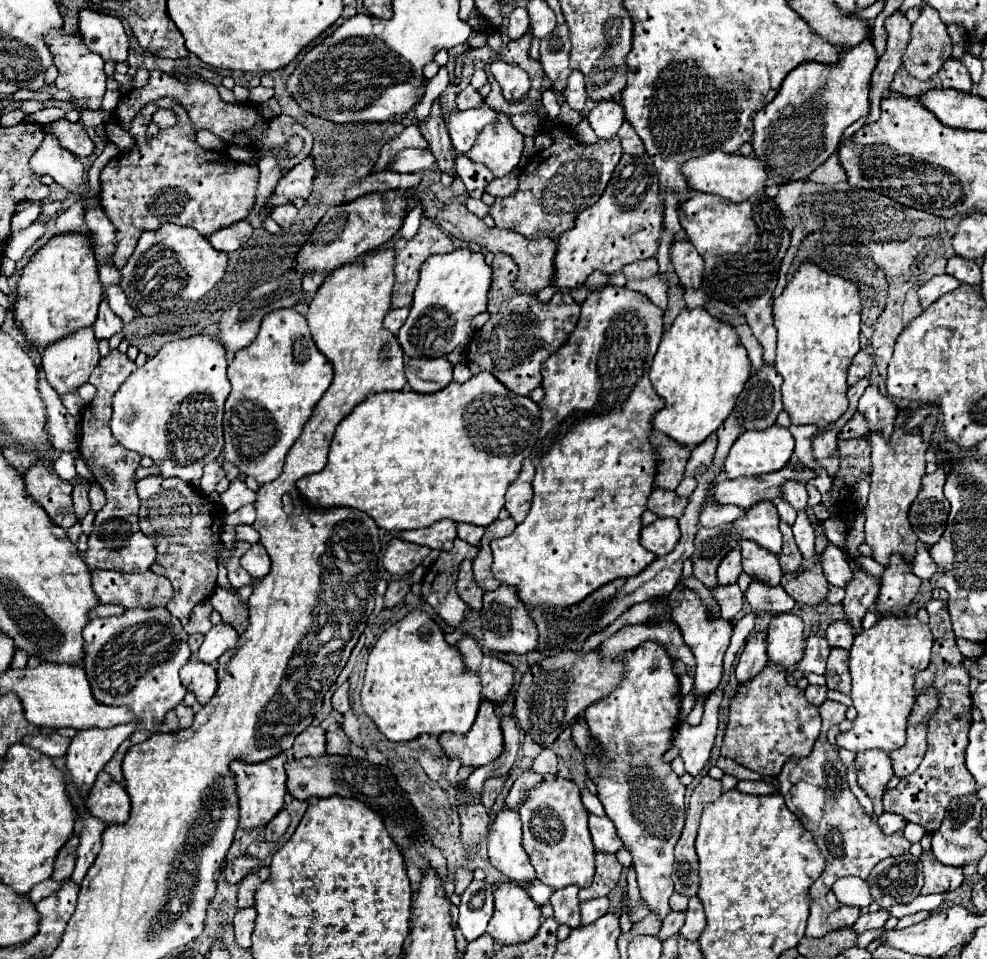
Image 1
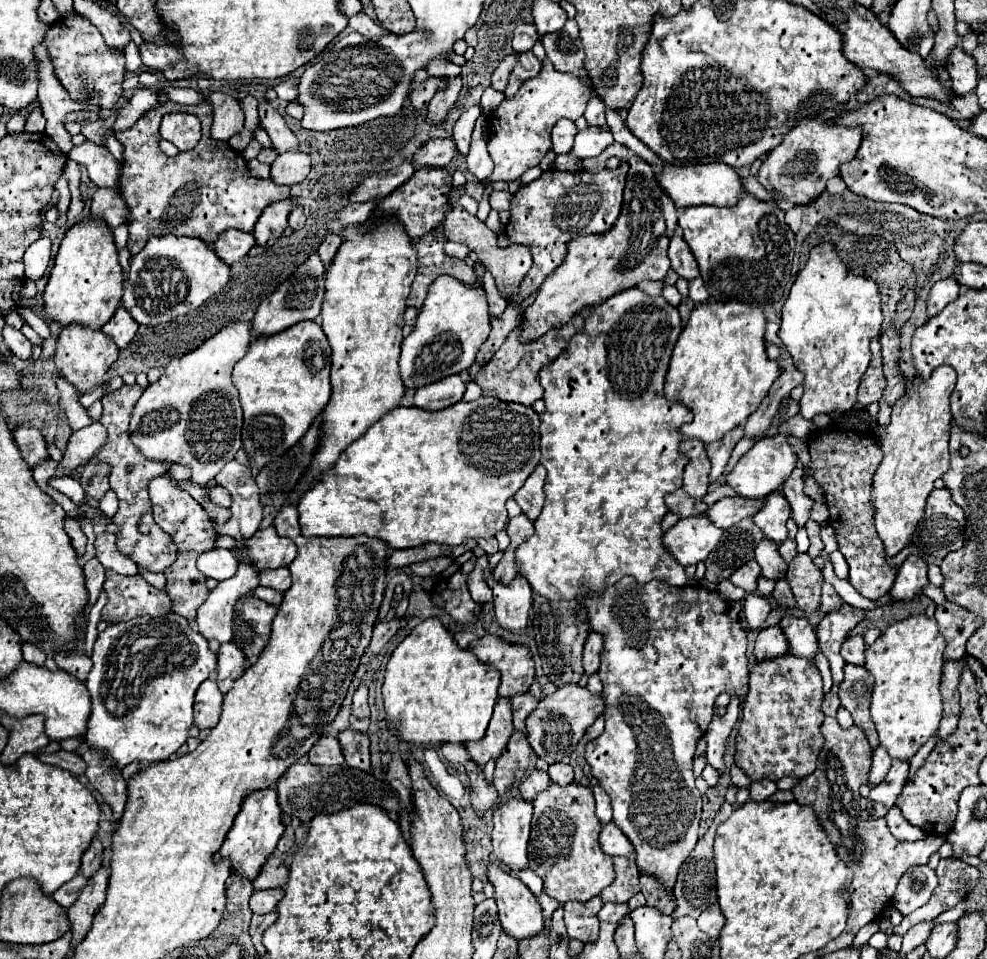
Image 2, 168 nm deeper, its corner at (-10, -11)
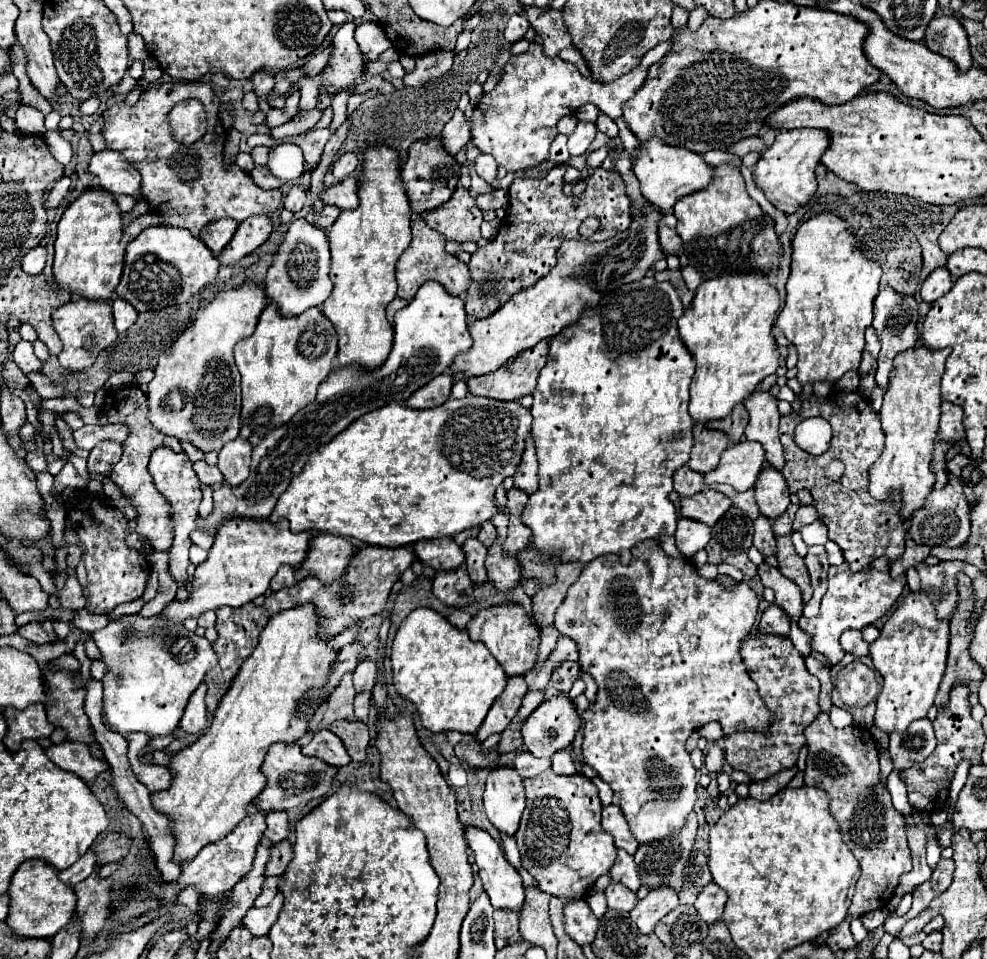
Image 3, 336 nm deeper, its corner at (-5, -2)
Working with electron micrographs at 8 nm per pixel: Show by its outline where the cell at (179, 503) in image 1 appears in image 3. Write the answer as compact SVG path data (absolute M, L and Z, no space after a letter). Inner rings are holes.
M157 448L151 454L149 460L149 472L153 476L155 488L163 494L163 498L169 502L171 506L171 520L175 524L175 540L173 546L169 550L169 572L175 578L175 582L179 582L183 588L189 588L189 580L187 580L187 566L189 566L189 546L191 546L191 538L189 532L197 528L197 506L201 500L201 488L199 488L199 478L193 470L193 462L181 452L175 454L169 448Z

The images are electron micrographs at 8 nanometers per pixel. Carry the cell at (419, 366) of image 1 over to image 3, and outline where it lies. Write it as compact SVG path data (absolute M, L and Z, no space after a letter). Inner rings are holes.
M441 374L439 378L433 378L431 382L427 382L427 386L421 386L415 394L411 394L407 406L417 410L435 408L451 396L451 386L453 386L451 374Z

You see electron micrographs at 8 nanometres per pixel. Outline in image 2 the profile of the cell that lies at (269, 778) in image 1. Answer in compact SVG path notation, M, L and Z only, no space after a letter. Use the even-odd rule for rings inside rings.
M274 789L254 791L252 795L248 795L248 799L244 799L242 811L238 813L232 829L226 835L222 849L218 851L218 855L214 859L216 861L228 859L232 871L238 873L242 879L248 879L248 881L256 879L256 875L260 873L260 867L266 863L270 853L274 853L276 843L284 833L284 825L280 823L280 815L282 815L282 811L280 811Z

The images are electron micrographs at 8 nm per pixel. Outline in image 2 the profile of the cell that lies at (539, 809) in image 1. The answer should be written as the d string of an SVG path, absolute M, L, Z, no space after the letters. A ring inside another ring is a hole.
M552 783L546 791L534 797L528 857L532 869L544 881L544 893L562 905L566 901L586 903L614 881L612 857L606 855L598 843L600 831L602 823L596 817L594 795L588 787L578 783L560 787Z

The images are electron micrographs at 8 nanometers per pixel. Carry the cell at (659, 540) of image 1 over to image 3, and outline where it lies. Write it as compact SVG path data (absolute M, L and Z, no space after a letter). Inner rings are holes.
M679 518L675 540L677 540L677 548L681 554L691 558L695 552L707 546L709 538L711 538L711 528L707 524L695 522L691 518Z

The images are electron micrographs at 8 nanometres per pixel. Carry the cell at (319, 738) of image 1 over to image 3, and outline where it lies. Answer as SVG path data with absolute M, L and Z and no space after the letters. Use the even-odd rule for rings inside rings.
M319 730L313 734L311 742L301 748L307 756L317 756L331 766L345 766L351 762L343 742L331 730Z

